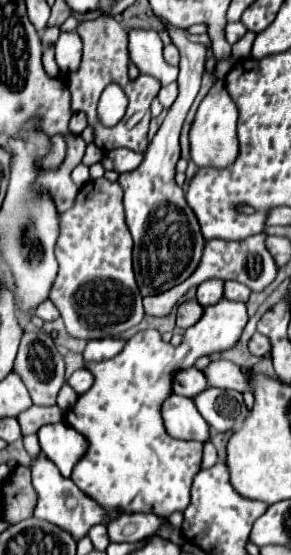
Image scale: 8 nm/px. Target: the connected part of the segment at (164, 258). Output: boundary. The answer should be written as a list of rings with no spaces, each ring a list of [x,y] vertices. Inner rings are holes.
[[[167,25],[169,35],[173,45],[177,45],[181,53],[181,63],[179,63],[179,97],[171,105],[165,123],[159,127],[155,133],[153,141],[143,153],[143,161],[137,169],[121,173],[119,175],[119,185],[125,191],[125,217],[127,217],[127,227],[133,235],[135,247],[133,247],[133,269],[137,277],[137,285],[141,295],[159,295],[179,283],[183,283],[199,265],[205,239],[201,235],[199,223],[195,213],[185,201],[183,189],[175,183],[175,165],[181,157],[181,147],[179,147],[179,133],[181,125],[185,121],[185,115],[199,91],[201,85],[201,75],[205,67],[205,55],[207,47],[201,43],[191,43],[185,37],[183,29]]]

